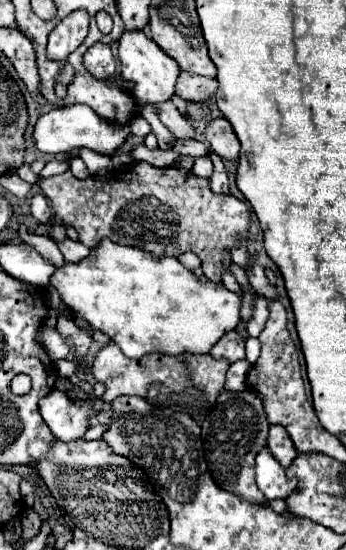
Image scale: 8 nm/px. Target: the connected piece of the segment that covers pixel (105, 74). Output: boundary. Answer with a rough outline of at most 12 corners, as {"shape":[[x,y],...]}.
{"shape":[[98,42],[82,64],[98,80],[118,80],[110,46]]}

